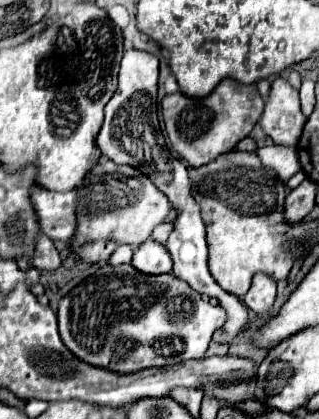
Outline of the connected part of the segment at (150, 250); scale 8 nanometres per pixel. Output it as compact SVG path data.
M149 239L143 245L139 245L133 253L131 265L147 275L163 275L171 273L171 257L165 249L165 245Z

